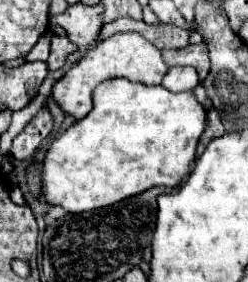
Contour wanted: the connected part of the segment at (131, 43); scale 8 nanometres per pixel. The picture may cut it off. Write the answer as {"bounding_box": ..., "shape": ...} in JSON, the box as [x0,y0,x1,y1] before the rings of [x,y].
{"bounding_box":[53,33,169,119],"shape":[[[115,33],[109,39],[99,41],[93,49],[89,49],[87,55],[53,85],[53,97],[67,115],[83,119],[93,109],[93,91],[101,81],[113,77],[127,77],[131,81],[159,85],[167,71],[169,65],[163,61],[161,49],[149,43],[141,33]]]}

